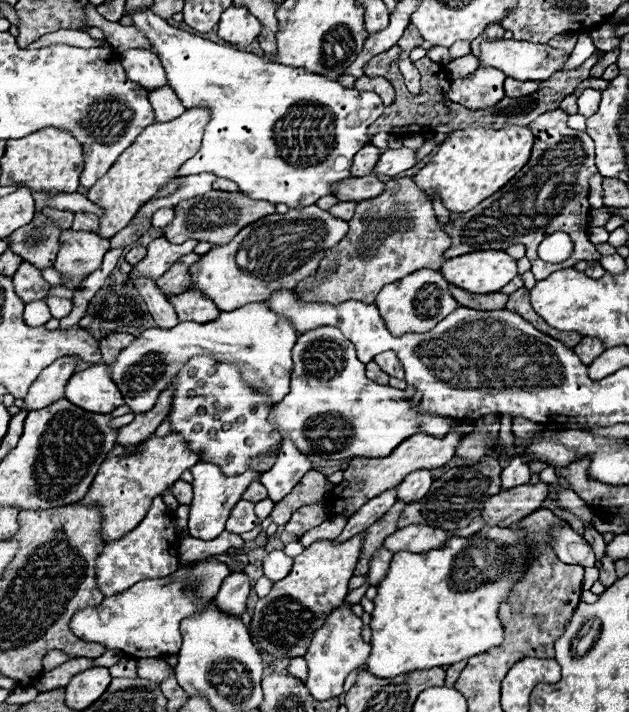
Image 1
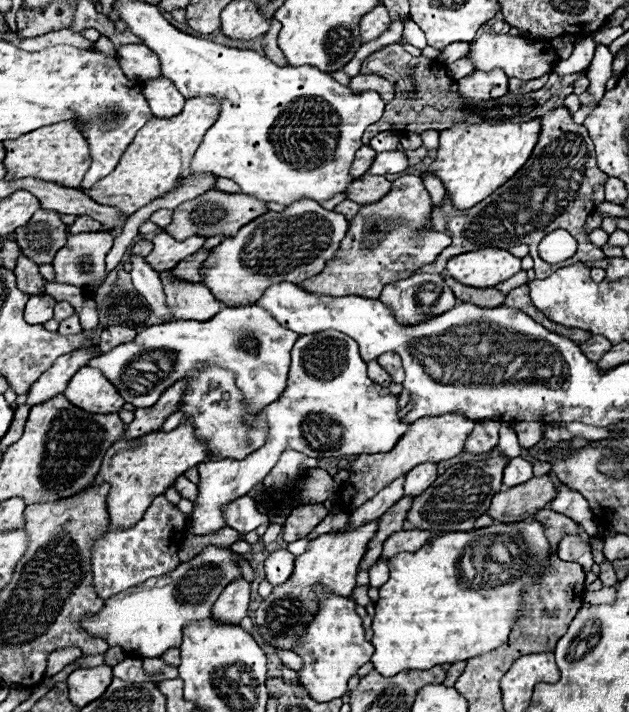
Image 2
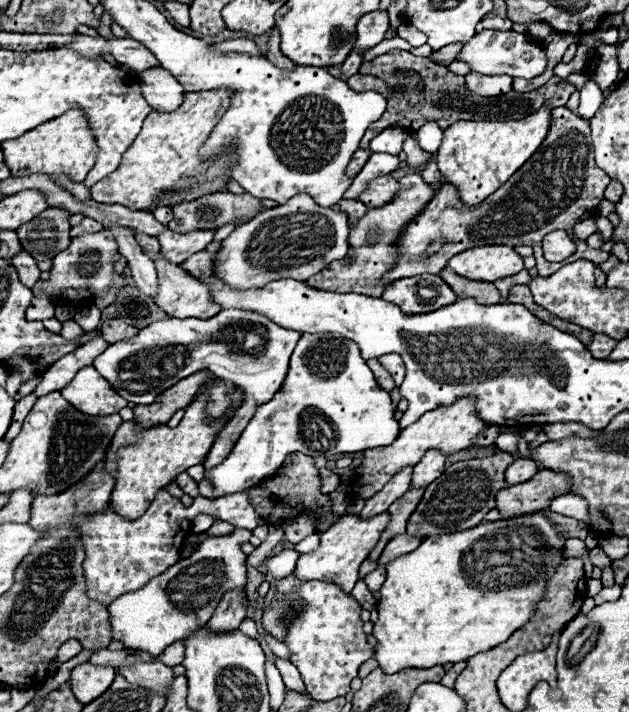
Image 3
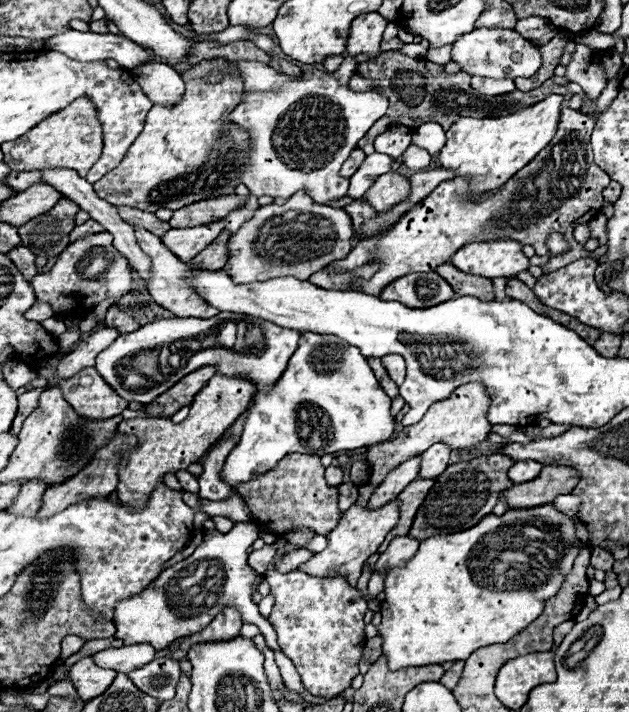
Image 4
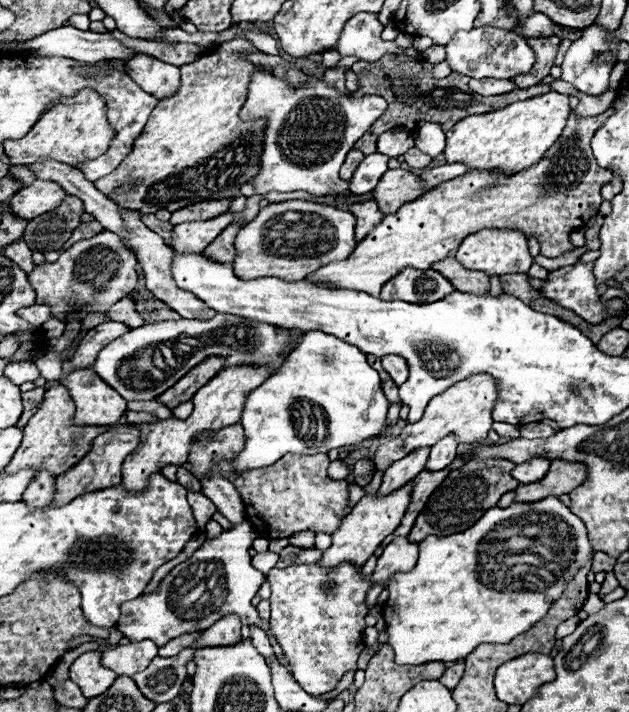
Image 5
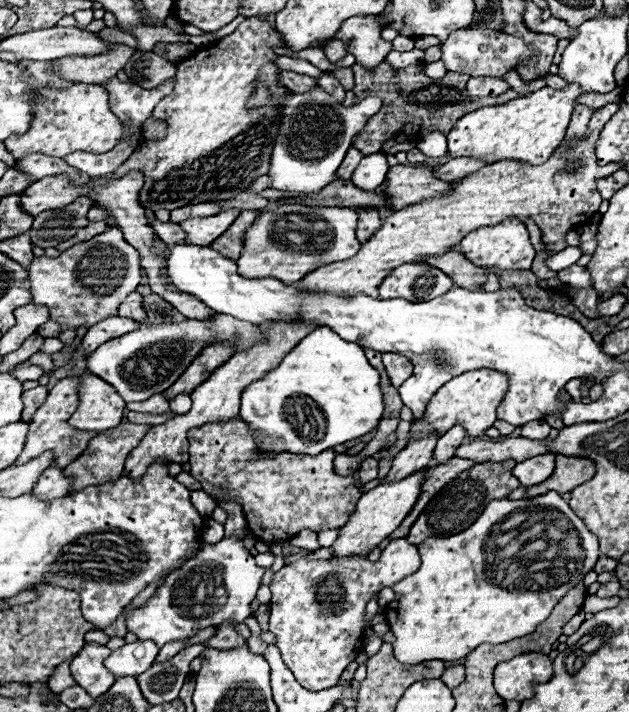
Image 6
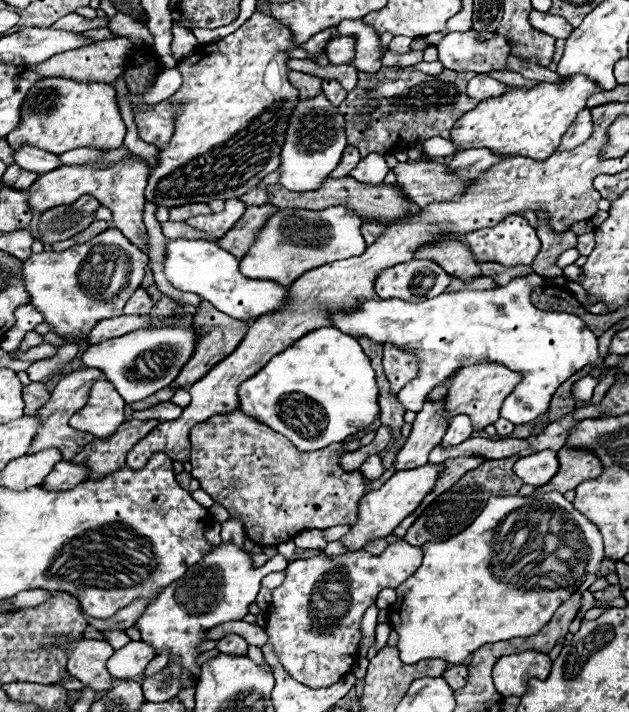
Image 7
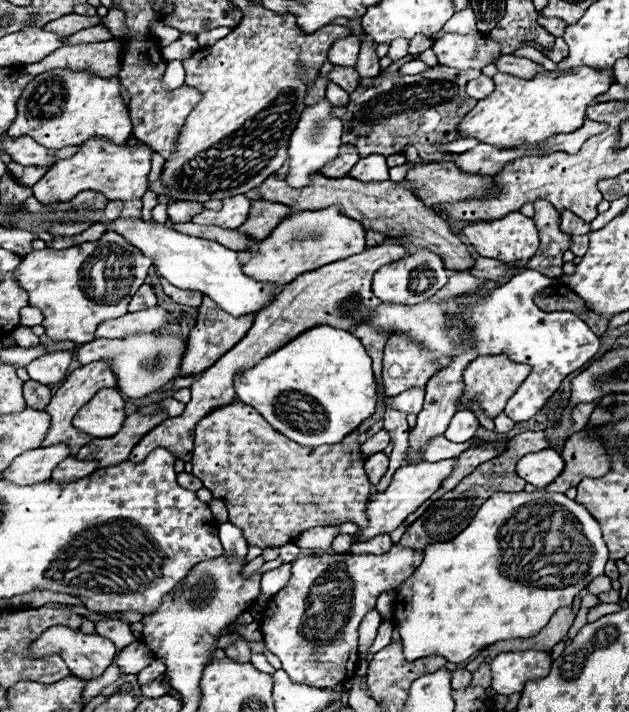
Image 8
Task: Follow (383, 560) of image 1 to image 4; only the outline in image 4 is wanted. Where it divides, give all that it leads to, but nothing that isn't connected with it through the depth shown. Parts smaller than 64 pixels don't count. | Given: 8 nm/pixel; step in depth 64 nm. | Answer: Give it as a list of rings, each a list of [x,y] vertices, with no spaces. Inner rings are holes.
[[[374,572],[370,576],[370,580],[368,580],[368,594],[370,594],[370,598],[376,598],[382,592],[382,588],[384,588],[384,574]]]

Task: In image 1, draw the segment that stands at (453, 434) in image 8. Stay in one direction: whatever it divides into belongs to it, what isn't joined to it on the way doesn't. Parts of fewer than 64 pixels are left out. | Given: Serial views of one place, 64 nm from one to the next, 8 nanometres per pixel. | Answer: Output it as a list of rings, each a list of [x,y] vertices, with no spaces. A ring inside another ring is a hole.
[[[430,470],[412,472],[412,474],[408,474],[408,476],[398,484],[398,500],[406,502],[406,504],[418,502],[420,498],[424,498],[424,494],[426,494],[428,488],[430,488],[430,484],[432,484]]]

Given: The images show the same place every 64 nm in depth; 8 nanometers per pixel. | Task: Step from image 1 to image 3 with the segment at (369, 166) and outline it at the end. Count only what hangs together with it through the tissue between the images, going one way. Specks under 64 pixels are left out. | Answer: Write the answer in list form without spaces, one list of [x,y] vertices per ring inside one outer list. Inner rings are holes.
[[[358,150],[354,156],[352,156],[352,162],[348,164],[348,168],[346,168],[346,174],[350,176],[350,178],[354,178],[362,168],[364,168],[364,164],[368,162],[368,158],[370,158],[370,154],[372,154],[372,150]]]

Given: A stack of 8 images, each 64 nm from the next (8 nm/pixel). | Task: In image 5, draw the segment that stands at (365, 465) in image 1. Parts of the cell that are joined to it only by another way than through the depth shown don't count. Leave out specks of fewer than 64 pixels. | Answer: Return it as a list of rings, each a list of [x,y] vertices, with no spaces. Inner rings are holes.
[[[476,374],[474,378],[466,378],[464,382],[456,382],[456,386],[450,386],[444,394],[438,394],[438,398],[432,398],[422,420],[416,424],[406,424],[402,434],[394,440],[382,444],[372,454],[372,462],[376,470],[386,472],[392,462],[404,458],[412,450],[426,448],[442,440],[444,436],[454,434],[458,444],[478,444],[484,440],[492,428],[492,406],[496,402],[496,384],[494,378],[488,378],[488,374]]]

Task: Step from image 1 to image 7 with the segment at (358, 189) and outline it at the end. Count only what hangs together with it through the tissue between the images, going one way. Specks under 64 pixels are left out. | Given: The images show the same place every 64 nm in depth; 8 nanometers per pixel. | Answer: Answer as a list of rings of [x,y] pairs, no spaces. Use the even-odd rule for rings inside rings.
[[[400,162],[392,170],[396,174],[394,184],[420,208],[430,202],[452,200],[468,186],[466,180],[446,172],[446,166],[438,162]]]

